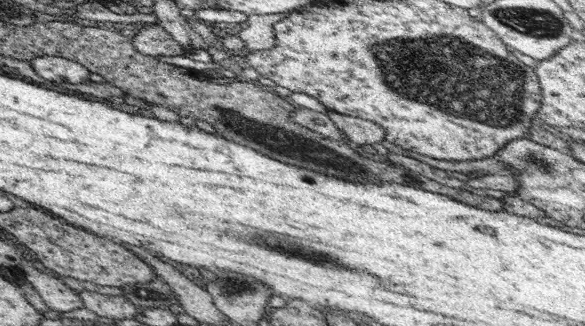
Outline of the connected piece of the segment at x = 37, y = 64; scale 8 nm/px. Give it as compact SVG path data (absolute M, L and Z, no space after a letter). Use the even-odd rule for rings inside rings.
M62 55L40 56L28 62L34 72L48 81L86 83L90 77L88 68Z

